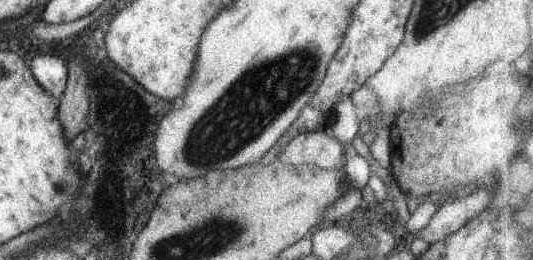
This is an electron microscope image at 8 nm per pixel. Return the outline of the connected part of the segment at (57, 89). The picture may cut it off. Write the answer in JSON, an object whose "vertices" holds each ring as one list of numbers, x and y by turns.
{"vertices":[[37,55,30,62,30,70,34,78,58,102,67,85,68,67,58,56]]}

